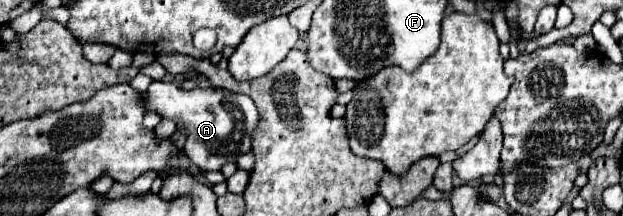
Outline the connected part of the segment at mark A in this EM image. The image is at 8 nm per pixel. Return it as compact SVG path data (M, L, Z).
M153 82L141 94L145 108L157 112L161 118L173 120L177 130L185 130L185 156L201 170L221 170L227 162L237 162L237 158L251 150L251 134L253 126L259 122L257 108L253 100L245 94L235 94L221 88L195 88L195 90L181 90L175 84L167 82Z

